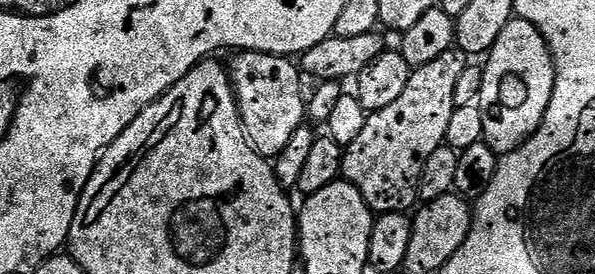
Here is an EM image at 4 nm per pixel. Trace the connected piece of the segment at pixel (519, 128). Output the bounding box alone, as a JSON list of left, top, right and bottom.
[477,18,555,153]

